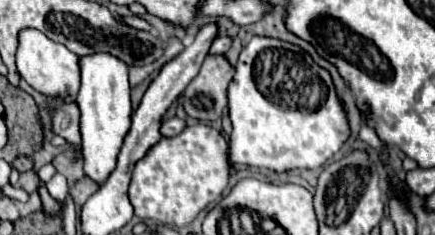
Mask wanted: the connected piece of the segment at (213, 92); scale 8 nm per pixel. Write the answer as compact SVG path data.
M206 55L200 73L184 89L184 111L198 121L216 121L226 107L226 87L234 67L224 55Z

